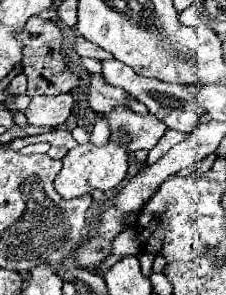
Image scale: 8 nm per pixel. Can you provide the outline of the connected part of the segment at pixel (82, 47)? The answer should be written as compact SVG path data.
M77 36L77 40L75 40L75 52L77 52L79 56L89 56L89 58L97 58L97 60L113 58L109 52L105 52L105 50L99 48L97 44L93 44L93 42L89 42L89 40L81 38L81 36Z

